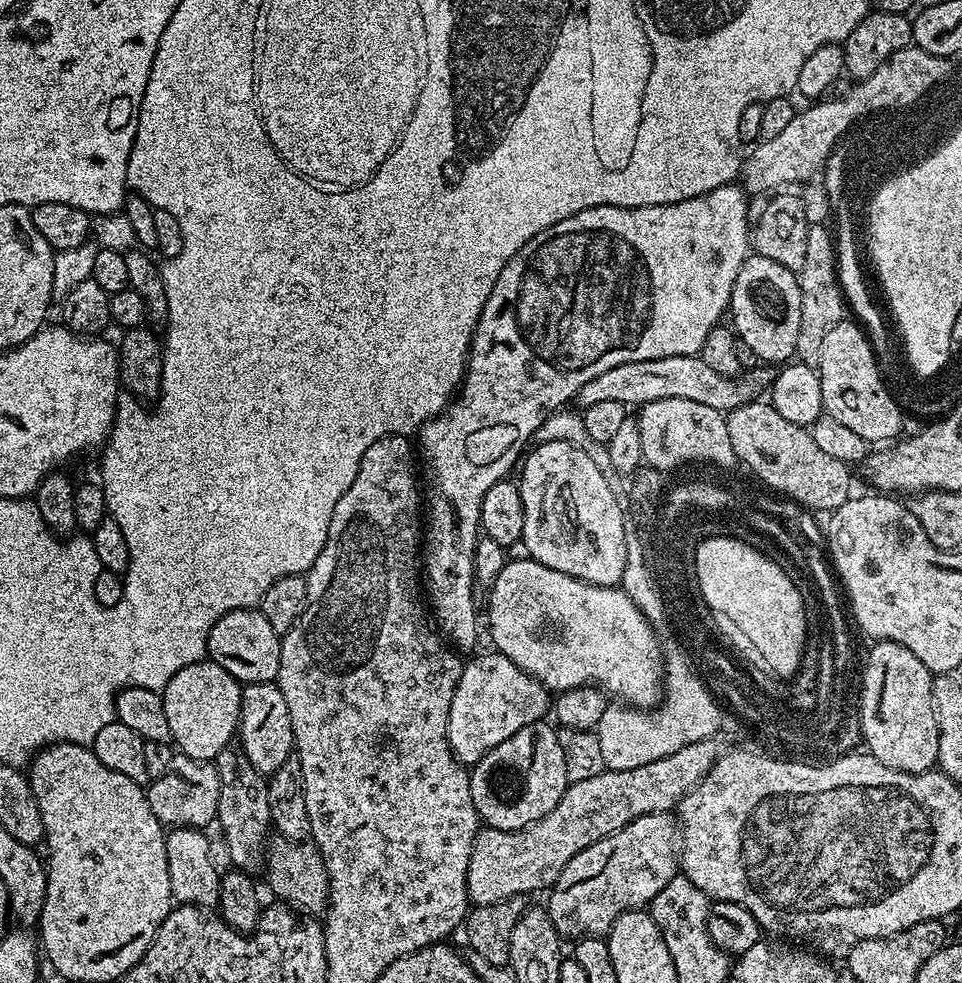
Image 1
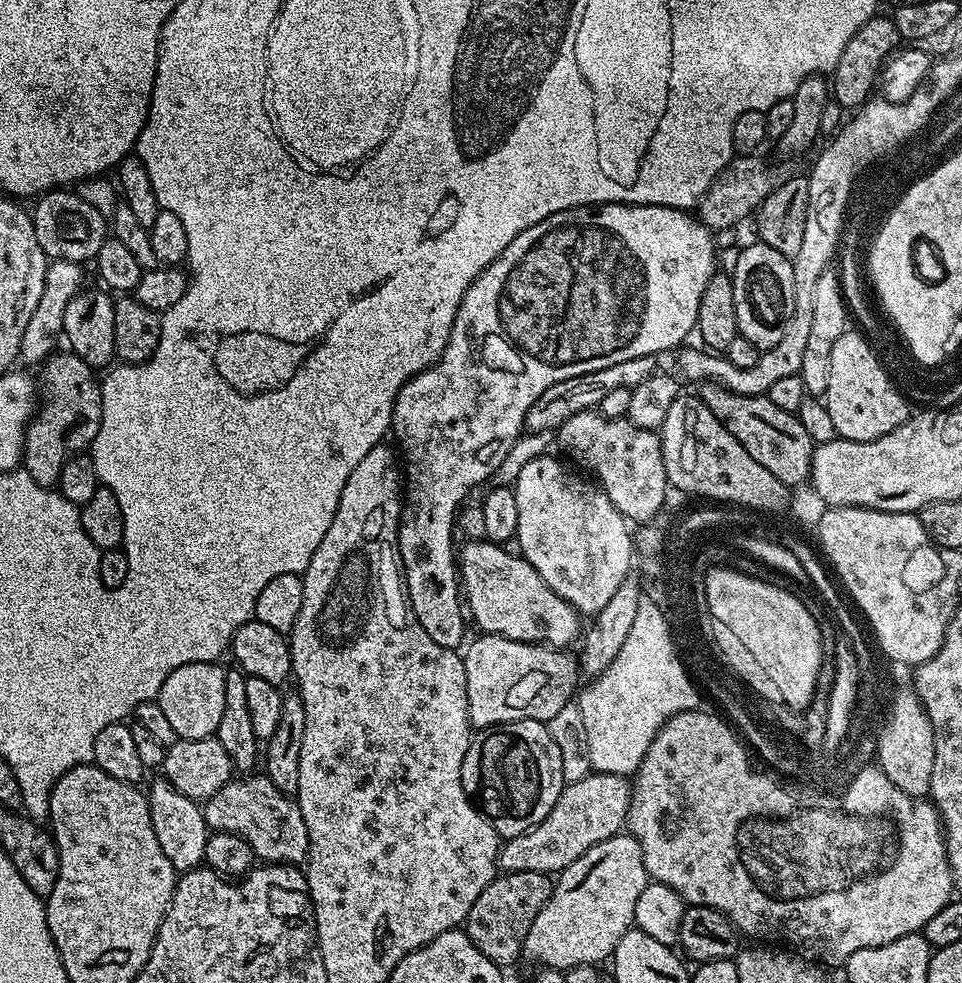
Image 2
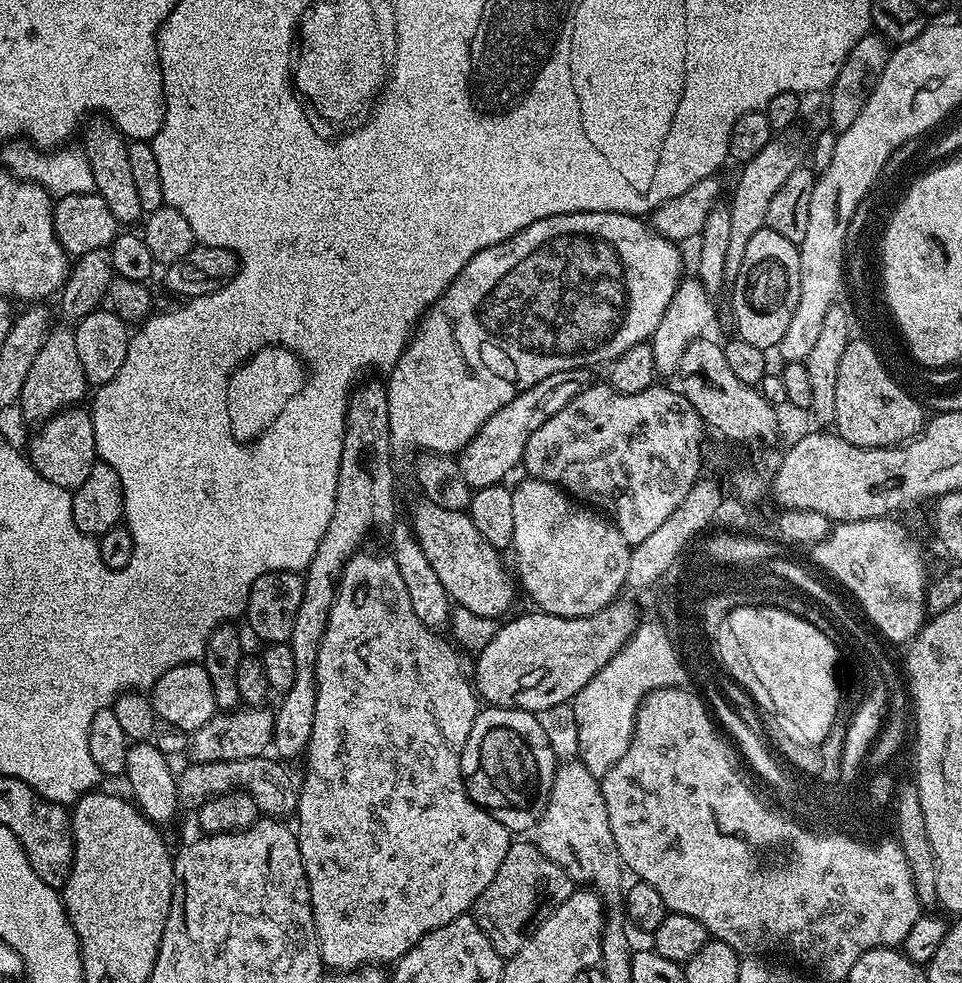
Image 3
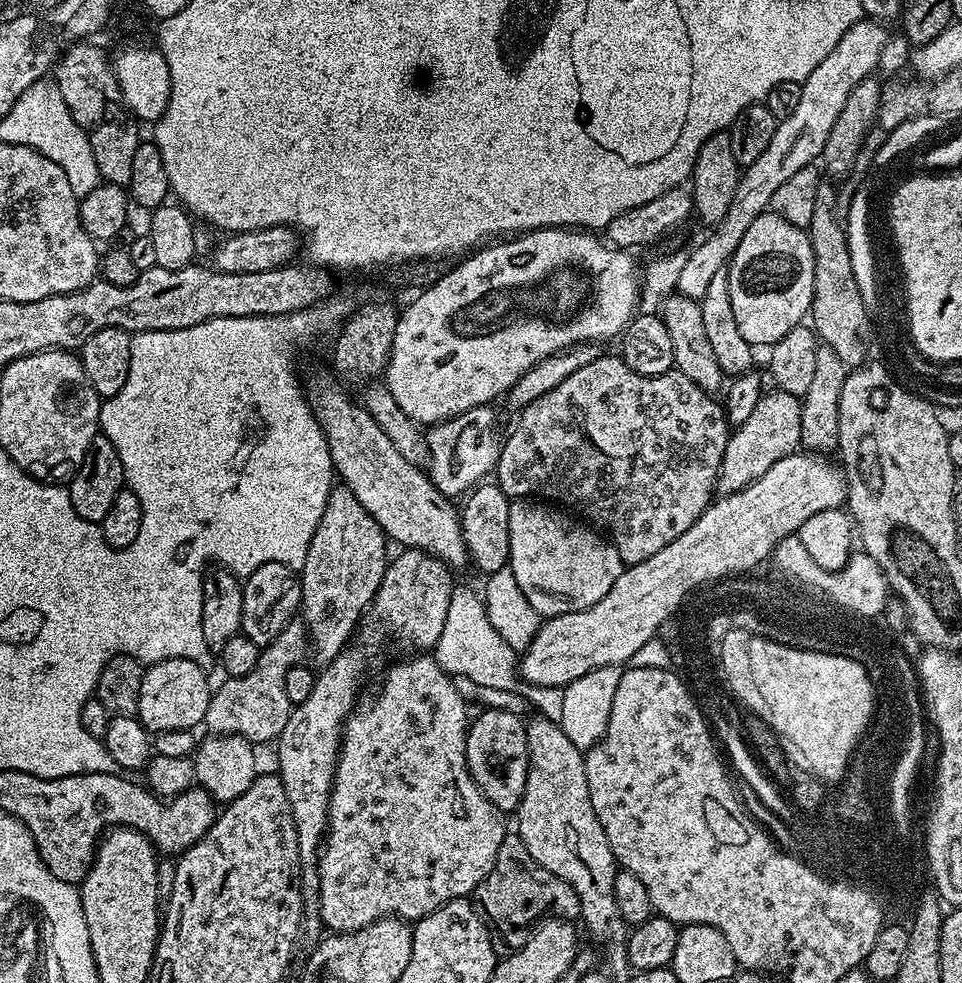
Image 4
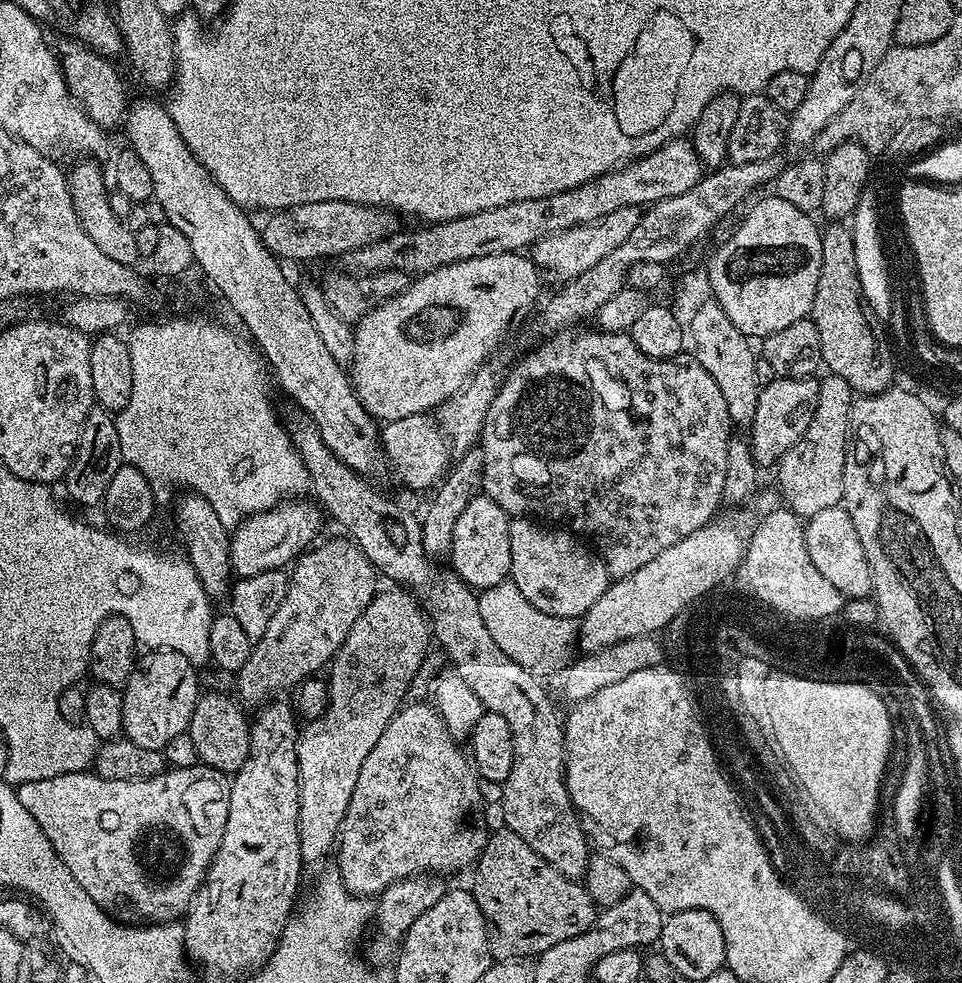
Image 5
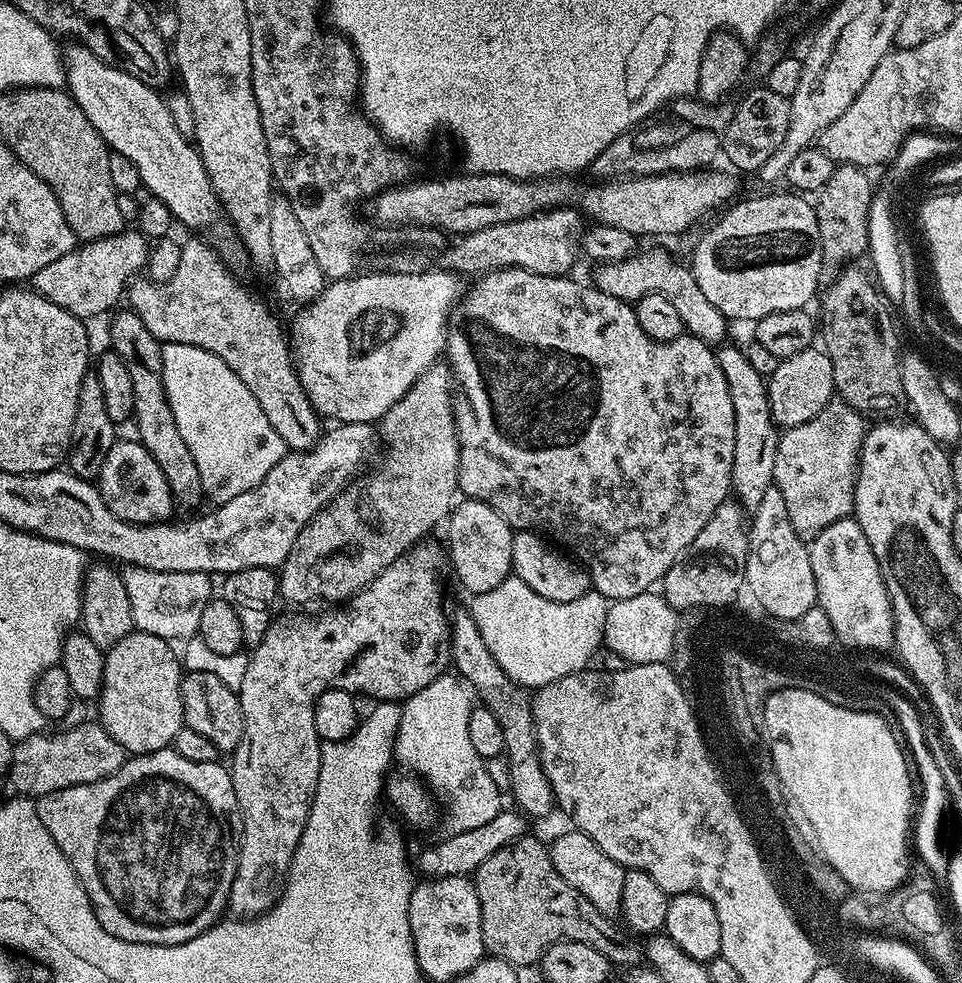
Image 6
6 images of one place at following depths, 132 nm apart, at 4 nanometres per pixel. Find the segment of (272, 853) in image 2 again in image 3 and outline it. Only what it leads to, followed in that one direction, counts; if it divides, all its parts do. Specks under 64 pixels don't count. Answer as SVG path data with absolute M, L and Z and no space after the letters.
M271 755L241 760L215 760L205 764L192 762L189 765L189 768L179 769L176 777L176 793L180 799L181 809L201 808L212 797L237 788L243 790L256 803L257 809L265 817L288 818L295 813L298 799L297 781L292 781L291 774L284 769L287 767Z

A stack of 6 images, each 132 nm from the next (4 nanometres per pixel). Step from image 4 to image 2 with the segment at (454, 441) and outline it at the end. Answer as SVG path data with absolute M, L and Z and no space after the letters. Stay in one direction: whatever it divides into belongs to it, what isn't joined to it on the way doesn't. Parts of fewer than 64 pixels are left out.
M651 356L630 358L630 362L614 362L614 366L606 366L606 370L594 370L585 376L575 376L566 378L562 382L554 382L554 386L550 386L550 390L546 390L546 394L542 394L542 398L538 398L534 406L530 406L524 419L525 429L529 433L531 431L548 432L551 428L552 431L560 429L566 422L566 418L574 418L574 414L599 409L602 398L606 398L606 394L622 388L634 389L642 382L646 382L654 375L652 364L654 360Z

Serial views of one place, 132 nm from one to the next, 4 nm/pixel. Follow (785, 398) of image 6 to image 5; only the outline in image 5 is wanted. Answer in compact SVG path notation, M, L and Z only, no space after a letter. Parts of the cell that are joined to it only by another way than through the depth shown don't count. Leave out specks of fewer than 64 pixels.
M782 376L770 382L765 388L761 388L758 398L758 410L754 412L754 418L750 425L750 443L752 456L761 466L775 466L779 464L782 454L806 434L806 426L810 426L810 418L814 418L814 410L818 406L818 390L820 380L812 376L802 378L790 378Z

